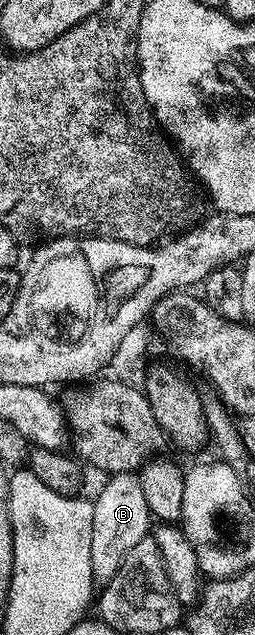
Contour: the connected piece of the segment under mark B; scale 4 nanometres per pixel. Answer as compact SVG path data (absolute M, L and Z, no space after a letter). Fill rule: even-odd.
M127 471L105 478L104 488L91 500L94 509L94 529L90 533L90 565L92 582L96 585L109 583L118 573L118 565L138 541L149 538L150 512L146 505L146 496L142 493L139 474Z

